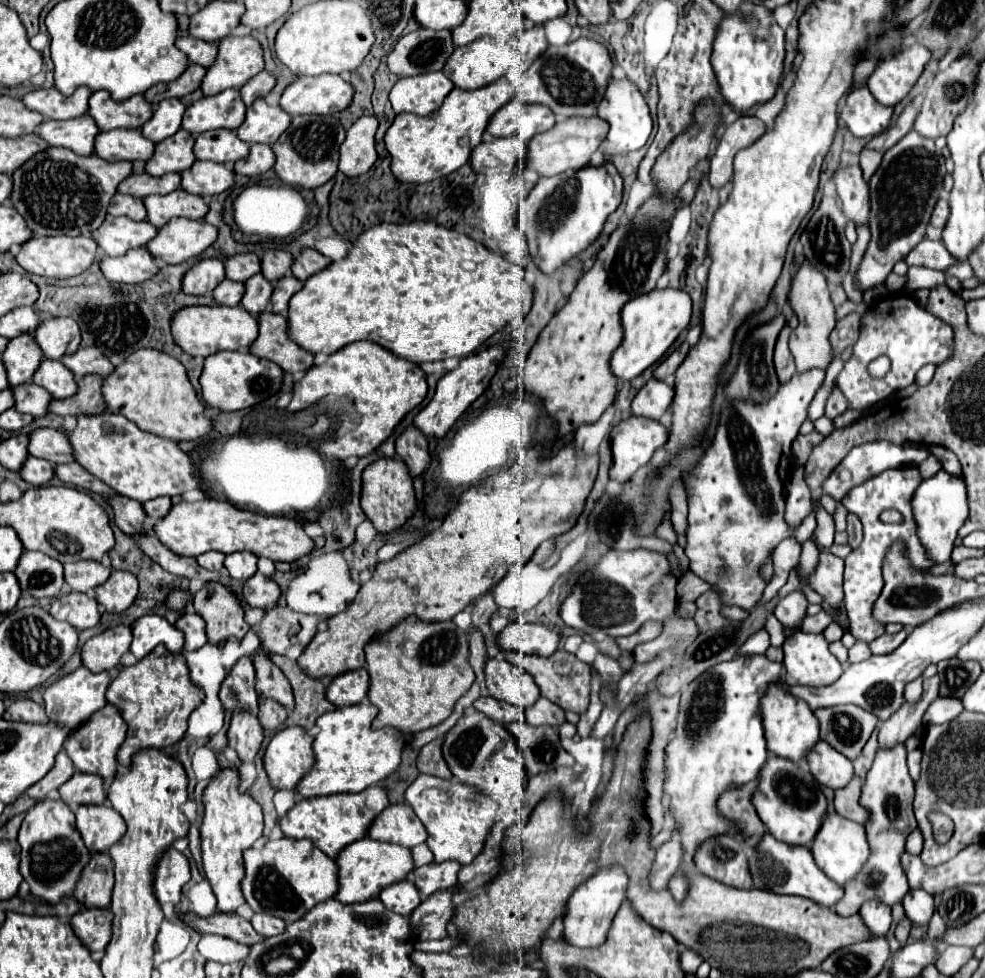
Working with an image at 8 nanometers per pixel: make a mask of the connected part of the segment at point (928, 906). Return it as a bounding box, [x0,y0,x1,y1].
[903,890,935,926]

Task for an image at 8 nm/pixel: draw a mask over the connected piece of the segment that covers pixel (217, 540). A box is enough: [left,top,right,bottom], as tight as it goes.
[153,500,313,562]

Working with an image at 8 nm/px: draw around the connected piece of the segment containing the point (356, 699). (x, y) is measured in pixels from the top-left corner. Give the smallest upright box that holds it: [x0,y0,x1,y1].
[327,668,371,706]

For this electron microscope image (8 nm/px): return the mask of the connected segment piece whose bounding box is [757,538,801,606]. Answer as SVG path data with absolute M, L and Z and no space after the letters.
M787 538L787 540L783 540L783 542L775 548L775 552L773 552L775 574L773 574L773 580L771 580L771 582L767 584L767 588L763 590L763 596L761 596L761 600L757 602L757 606L763 606L763 604L767 604L771 598L777 596L779 588L787 582L789 570L799 564L799 554L801 554L801 544L799 544L795 538Z

